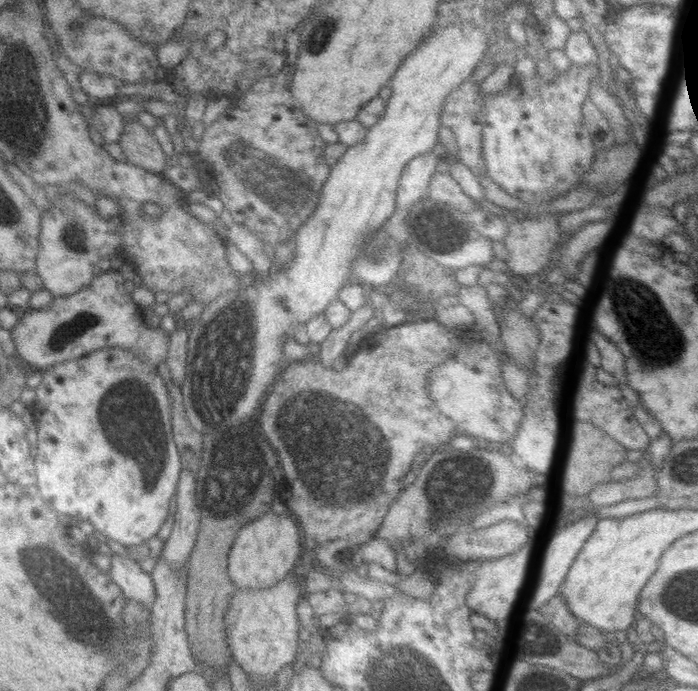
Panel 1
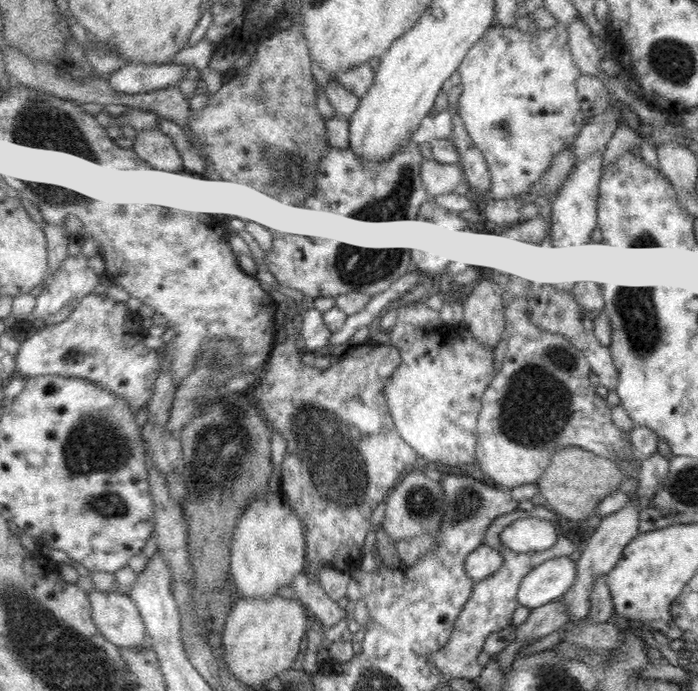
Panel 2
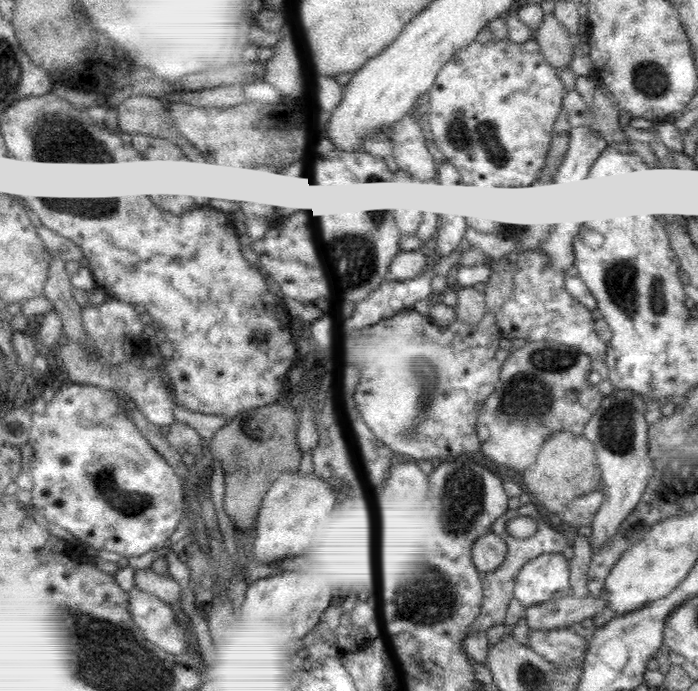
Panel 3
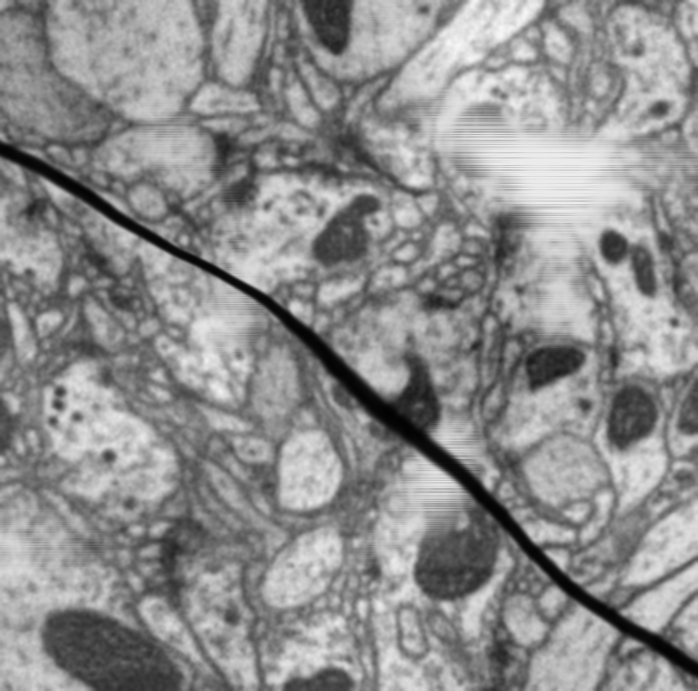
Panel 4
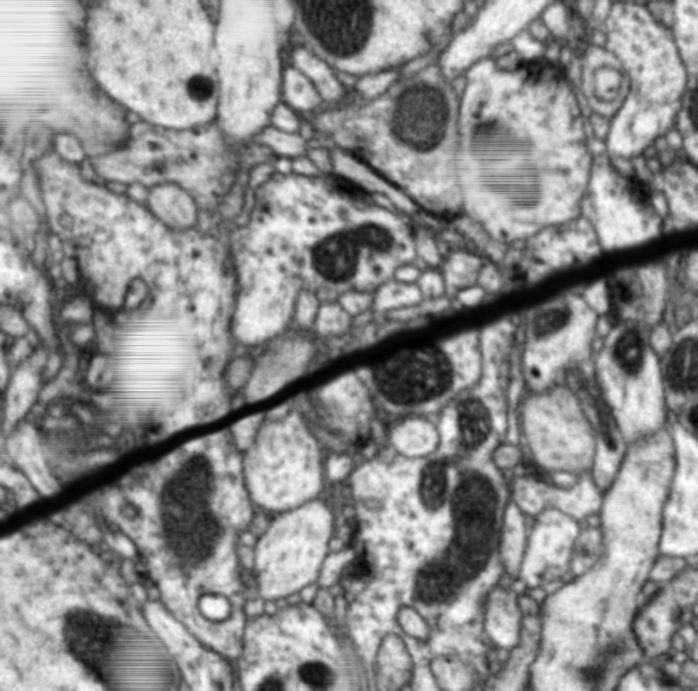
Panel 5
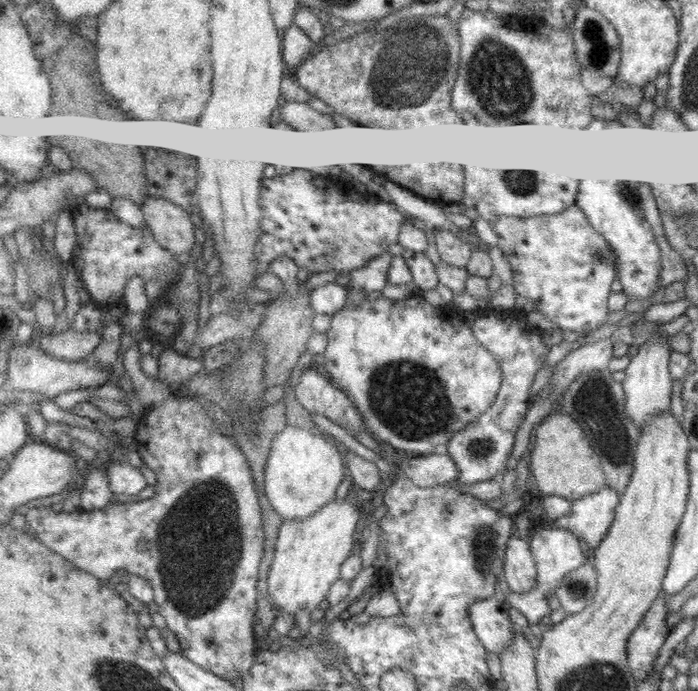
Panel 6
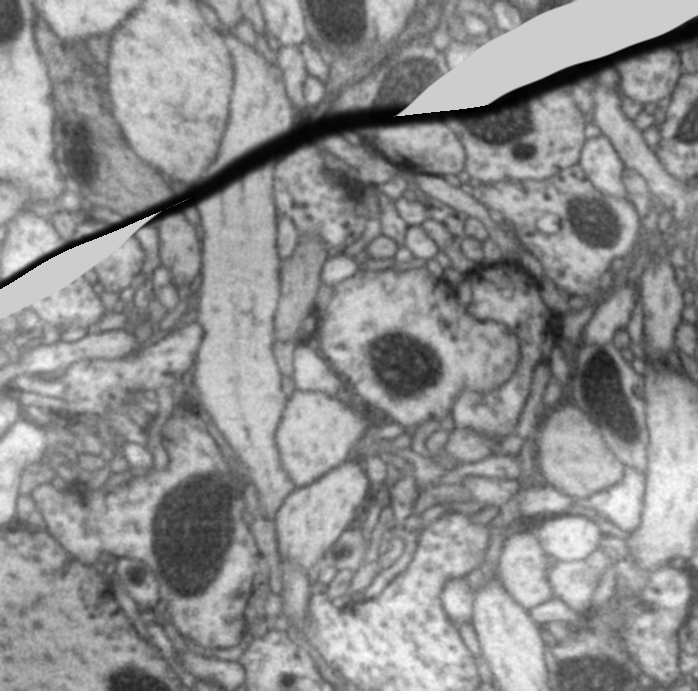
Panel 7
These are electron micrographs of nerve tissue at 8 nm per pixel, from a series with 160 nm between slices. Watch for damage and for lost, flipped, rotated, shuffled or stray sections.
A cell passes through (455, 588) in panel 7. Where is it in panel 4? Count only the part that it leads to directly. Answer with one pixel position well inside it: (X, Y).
(519, 615)

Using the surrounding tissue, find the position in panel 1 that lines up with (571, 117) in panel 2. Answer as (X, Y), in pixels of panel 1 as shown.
(587, 153)

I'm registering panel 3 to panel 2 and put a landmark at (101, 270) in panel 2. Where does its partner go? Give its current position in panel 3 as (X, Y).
(103, 270)

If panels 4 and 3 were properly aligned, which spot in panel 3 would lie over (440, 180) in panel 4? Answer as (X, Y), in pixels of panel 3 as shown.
(436, 161)

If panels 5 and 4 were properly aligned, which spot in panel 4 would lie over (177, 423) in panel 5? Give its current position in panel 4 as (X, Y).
(192, 377)

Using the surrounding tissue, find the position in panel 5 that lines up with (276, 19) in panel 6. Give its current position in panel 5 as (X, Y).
(278, 57)

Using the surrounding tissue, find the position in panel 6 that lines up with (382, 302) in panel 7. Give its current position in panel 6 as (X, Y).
(382, 328)

